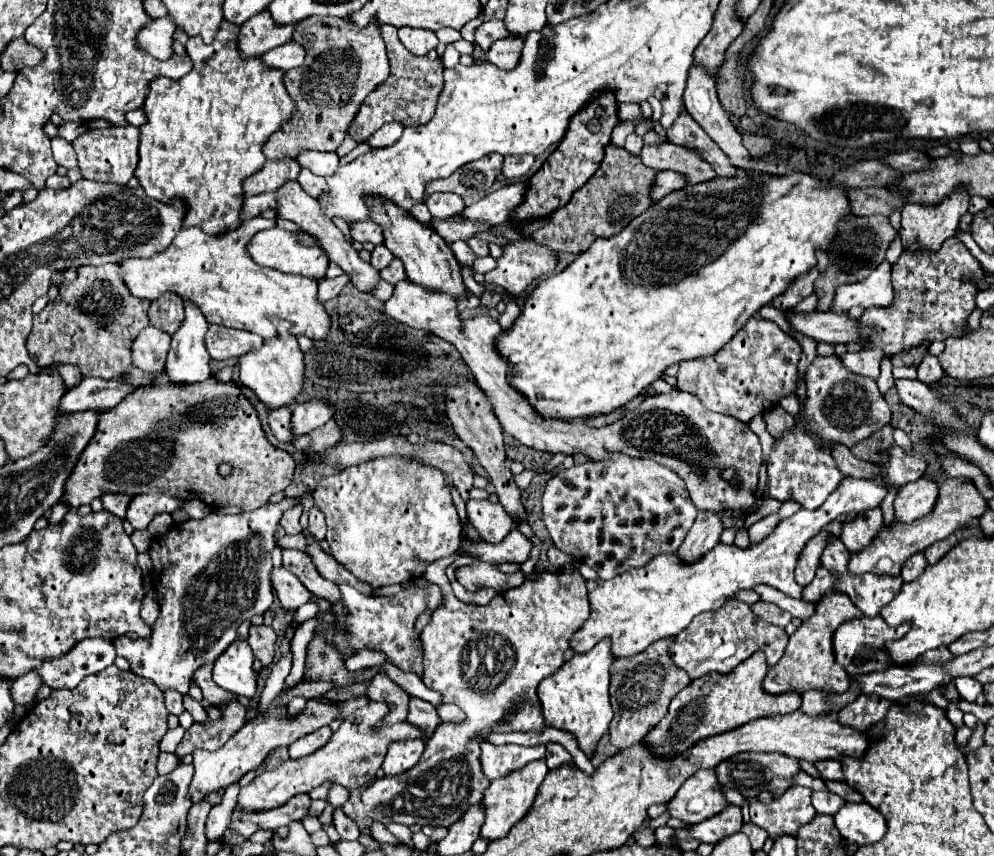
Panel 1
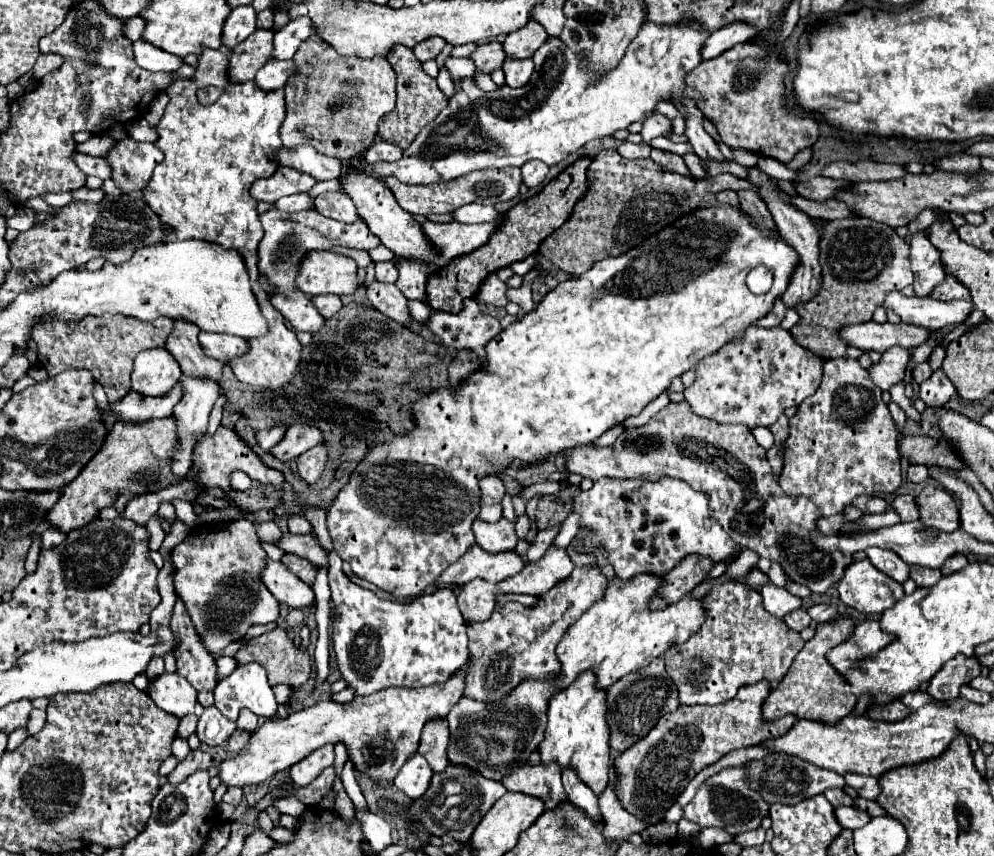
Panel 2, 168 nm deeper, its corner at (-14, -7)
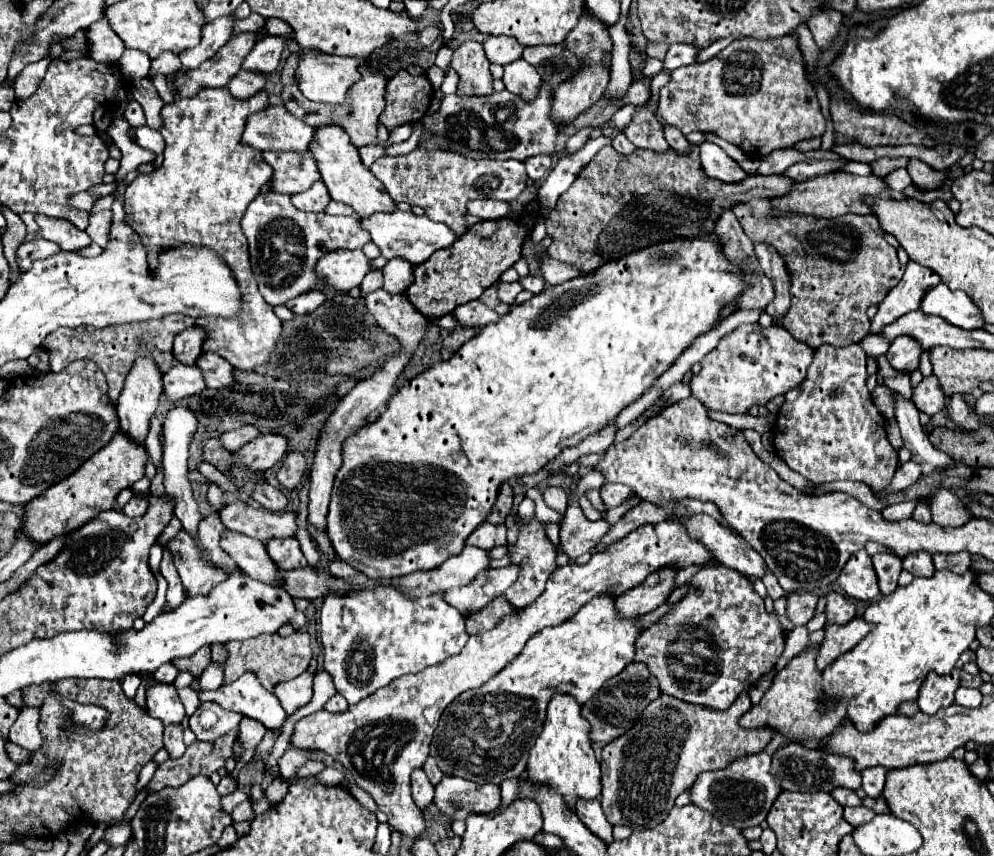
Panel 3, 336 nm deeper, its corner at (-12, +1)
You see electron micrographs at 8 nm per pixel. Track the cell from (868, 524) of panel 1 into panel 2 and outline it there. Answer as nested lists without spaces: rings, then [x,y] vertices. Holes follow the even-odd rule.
[[[868,548],[866,554],[868,554],[870,562],[872,562],[880,572],[884,572],[886,576],[890,576],[890,578],[896,580],[898,584],[902,584],[902,582],[908,578],[910,566],[904,564],[896,552],[880,550],[880,548]]]

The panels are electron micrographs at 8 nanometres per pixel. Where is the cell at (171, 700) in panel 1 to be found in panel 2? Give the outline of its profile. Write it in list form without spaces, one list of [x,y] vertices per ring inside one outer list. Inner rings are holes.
[[[194,714],[184,716],[184,718],[180,720],[180,724],[178,724],[178,732],[176,732],[176,736],[178,736],[178,738],[188,738],[190,734],[194,734],[194,730],[196,730],[196,722],[198,722],[198,718],[196,718]]]

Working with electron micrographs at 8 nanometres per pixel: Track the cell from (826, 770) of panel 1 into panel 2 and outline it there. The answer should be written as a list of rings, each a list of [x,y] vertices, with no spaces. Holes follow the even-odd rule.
[[[846,774],[846,784],[858,790],[858,796],[866,800],[876,800],[880,794],[880,784],[878,778],[872,776],[858,776],[858,774]]]

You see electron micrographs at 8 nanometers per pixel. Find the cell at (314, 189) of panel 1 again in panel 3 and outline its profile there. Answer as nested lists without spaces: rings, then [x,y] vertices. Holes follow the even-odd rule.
[[[330,200],[324,212],[326,212],[326,214],[344,214],[344,216],[354,214],[354,210],[352,210],[348,204],[342,204],[342,202],[336,202],[336,200]]]

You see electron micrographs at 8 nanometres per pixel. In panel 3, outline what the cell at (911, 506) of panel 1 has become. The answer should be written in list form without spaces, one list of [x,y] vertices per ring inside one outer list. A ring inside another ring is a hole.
[[[934,488],[930,494],[930,512],[932,512],[932,522],[940,526],[962,526],[966,524],[972,514],[964,506],[960,498],[956,498],[948,488]]]

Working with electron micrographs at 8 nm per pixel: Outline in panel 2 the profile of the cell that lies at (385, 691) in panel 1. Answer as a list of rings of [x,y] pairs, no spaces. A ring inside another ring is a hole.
[[[468,664],[462,666],[458,672],[454,672],[454,676],[450,676],[442,684],[434,684],[434,686],[426,686],[426,688],[386,688],[372,696],[358,696],[350,704],[336,704],[332,700],[318,702],[316,706],[296,712],[284,720],[268,720],[250,736],[248,744],[242,748],[242,752],[236,758],[220,764],[220,780],[226,786],[238,786],[238,788],[250,786],[250,784],[260,784],[260,782],[272,778],[276,772],[288,770],[292,764],[304,760],[308,754],[322,748],[324,744],[342,742],[342,744],[346,744],[348,760],[354,764],[354,770],[368,776],[374,782],[374,786],[388,788],[394,782],[394,776],[400,772],[402,764],[406,764],[406,760],[412,754],[416,754],[418,744],[420,744],[420,732],[422,732],[424,724],[428,720],[446,718],[450,708],[464,696],[466,672],[468,672]]]

